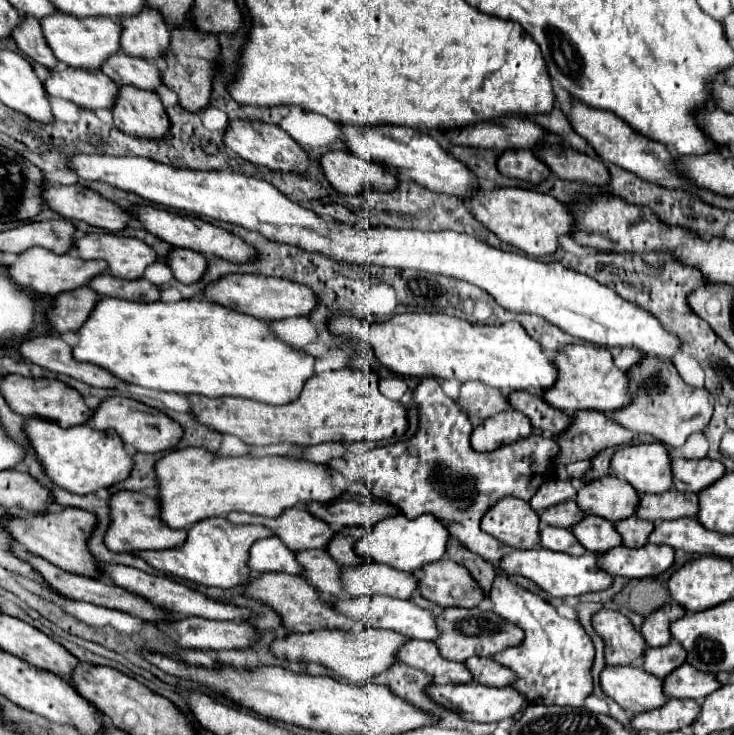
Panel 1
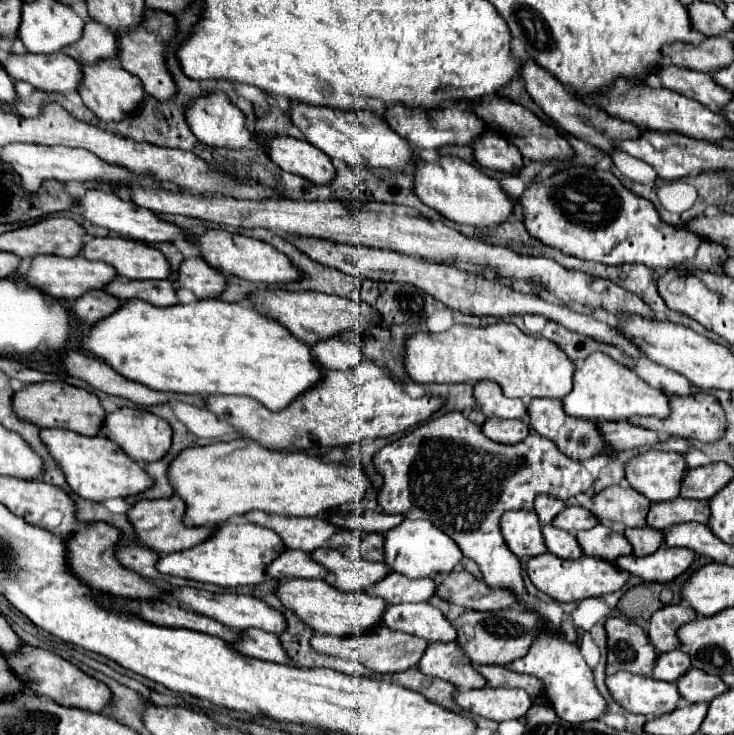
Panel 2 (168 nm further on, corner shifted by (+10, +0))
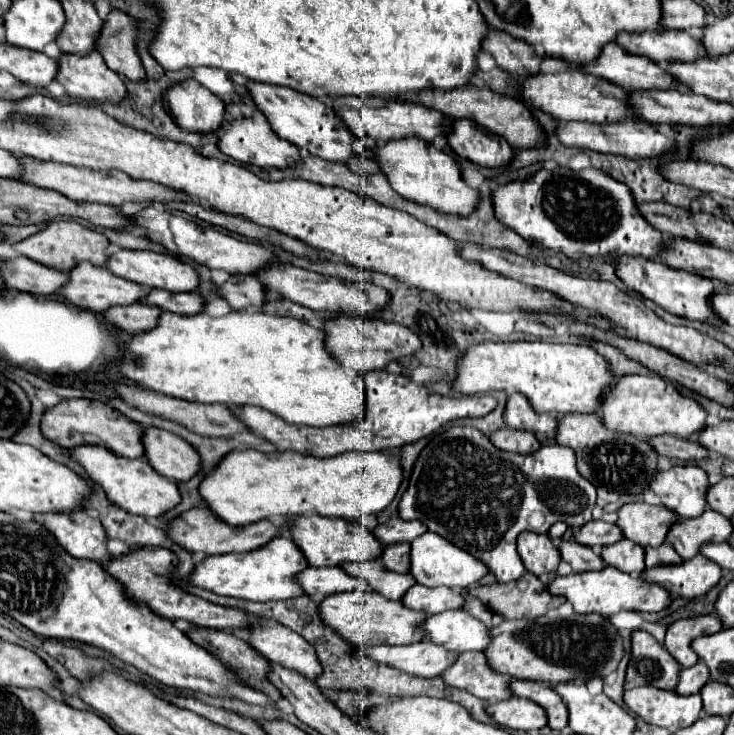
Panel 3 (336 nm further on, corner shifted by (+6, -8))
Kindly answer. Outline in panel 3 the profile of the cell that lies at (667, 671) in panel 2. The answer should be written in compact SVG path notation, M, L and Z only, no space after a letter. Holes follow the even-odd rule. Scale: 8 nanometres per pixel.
M698 661L694 667L680 671L680 683L678 683L678 687L676 687L676 693L680 693L680 695L700 693L700 689L702 689L708 681L710 681L710 671L708 671L706 663Z

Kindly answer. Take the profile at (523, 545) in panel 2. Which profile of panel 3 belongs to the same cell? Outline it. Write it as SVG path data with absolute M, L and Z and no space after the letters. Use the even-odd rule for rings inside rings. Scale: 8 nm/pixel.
M522 533L518 537L518 553L524 561L524 567L534 573L556 573L562 557L560 551L552 545L552 539L548 535L538 535L538 533Z

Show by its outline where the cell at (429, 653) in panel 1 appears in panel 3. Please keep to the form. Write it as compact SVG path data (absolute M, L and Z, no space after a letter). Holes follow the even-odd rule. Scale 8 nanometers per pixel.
M466 651L458 657L458 663L454 663L442 679L456 689L464 689L488 703L492 701L504 701L512 697L510 689L510 675L496 673L490 669L486 655L476 651Z

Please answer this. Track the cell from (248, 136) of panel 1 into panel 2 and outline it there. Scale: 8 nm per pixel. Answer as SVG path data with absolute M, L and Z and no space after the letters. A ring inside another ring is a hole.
M224 93L206 95L206 99L196 99L194 103L190 103L190 107L186 109L186 119L190 123L190 129L198 137L198 141L210 147L244 149L244 147L252 147L258 143L256 131L250 131L246 127L246 115L236 105L232 105Z

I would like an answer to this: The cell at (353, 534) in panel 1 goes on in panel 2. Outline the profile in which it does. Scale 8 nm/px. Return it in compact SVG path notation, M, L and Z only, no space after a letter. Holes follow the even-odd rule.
M378 533L362 535L358 543L360 557L366 561L382 561L382 539L384 535L378 535Z

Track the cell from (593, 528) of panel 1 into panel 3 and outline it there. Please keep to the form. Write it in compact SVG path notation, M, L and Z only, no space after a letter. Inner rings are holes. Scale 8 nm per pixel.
M622 539L622 543L614 543L606 549L602 549L602 559L624 571L624 573L630 573L630 575L640 575L646 567L644 567L644 547L628 541L628 539Z

